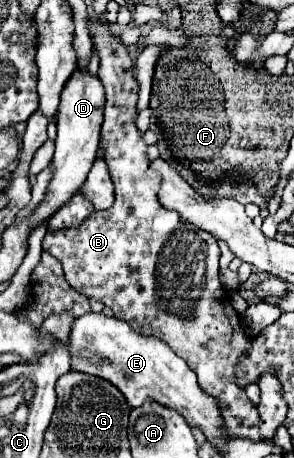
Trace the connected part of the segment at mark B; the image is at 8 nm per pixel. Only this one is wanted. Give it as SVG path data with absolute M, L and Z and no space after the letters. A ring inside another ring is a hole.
M88 17L88 31L90 31L90 37L92 37L92 45L94 45L94 49L96 49L96 53L98 53L98 57L100 57L98 79L102 81L102 85L104 85L104 89L106 89L106 109L104 109L104 125L102 125L102 135L100 135L100 139L102 139L102 149L104 149L104 160L108 169L110 169L112 181L114 181L114 185L116 185L116 201L114 201L114 205L112 205L110 209L106 209L106 211L94 211L94 213L92 213L82 225L78 225L78 227L68 227L68 229L62 229L62 231L48 231L46 237L44 237L44 241L42 241L42 249L48 251L48 253L52 253L52 255L62 263L62 267L64 267L64 277L66 277L66 281L70 283L70 287L74 287L76 291L80 291L82 295L86 295L86 297L90 297L90 299L102 301L106 307L110 307L110 309L114 311L116 319L124 319L124 323L128 323L136 333L164 339L164 343L168 343L168 347L172 347L172 351L174 351L178 357L182 357L182 359L188 363L188 367L198 375L200 387L202 387L208 395L212 395L214 399L218 399L222 417L224 417L224 421L226 421L226 431L228 431L232 437L246 437L246 439L252 439L252 441L260 441L260 433L258 433L260 417L258 417L258 411L256 411L256 407L250 403L250 399L246 397L244 389L240 389L240 387L236 385L236 377L234 377L234 367L238 365L238 357L244 355L244 353L248 351L248 347L250 347L250 337L248 337L246 331L242 329L240 317L238 317L238 313L236 313L236 311L232 309L232 305L230 305L230 297L228 297L228 295L224 293L224 289L222 289L222 283L220 283L220 277L218 277L218 257L220 257L218 243L216 243L216 239L214 239L212 235L208 235L208 233L206 233L204 229L200 229L200 227L192 227L192 225L188 223L188 229L186 229L186 227L182 225L180 215L178 215L176 211L168 211L168 209L164 209L164 207L160 205L160 201L158 201L158 189L160 189L162 179L160 179L160 173L158 173L156 169L150 167L152 161L148 159L148 153L146 153L148 145L144 143L144 133L138 131L138 127L136 127L136 123L134 123L136 117L138 117L138 111L136 111L138 83L136 83L136 79L134 79L132 57L130 57L130 53L128 53L128 47L108 29L106 23L98 21L98 17Z

